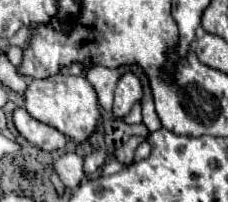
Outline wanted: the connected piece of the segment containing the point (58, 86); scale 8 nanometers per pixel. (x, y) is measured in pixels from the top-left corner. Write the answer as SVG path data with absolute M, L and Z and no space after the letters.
M55 74L49 78L33 78L33 80L29 80L29 86L27 86L23 98L25 98L25 110L35 120L57 128L65 136L73 138L77 144L85 142L93 134L93 130L99 122L97 94L85 76Z

